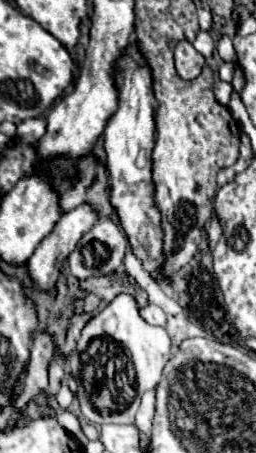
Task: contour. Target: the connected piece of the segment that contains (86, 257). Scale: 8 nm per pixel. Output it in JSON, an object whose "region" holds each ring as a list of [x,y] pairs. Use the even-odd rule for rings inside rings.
{"region":[[[100,218],[98,224],[82,236],[76,250],[68,256],[72,276],[86,280],[92,276],[108,276],[122,266],[128,248],[126,234],[110,218]]]}

